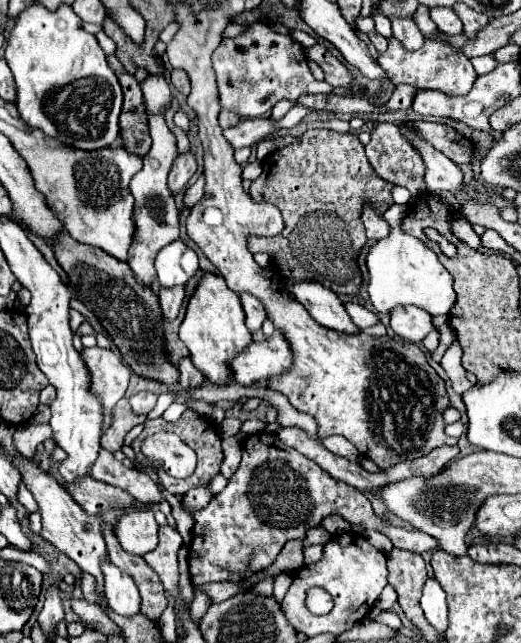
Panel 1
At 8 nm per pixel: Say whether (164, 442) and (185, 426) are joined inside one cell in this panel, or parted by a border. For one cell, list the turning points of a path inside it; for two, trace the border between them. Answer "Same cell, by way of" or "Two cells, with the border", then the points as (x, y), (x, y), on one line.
Two cells, with the border (146, 439), (159, 432), (170, 432), (178, 435), (198, 456), (196, 470), (192, 475)

